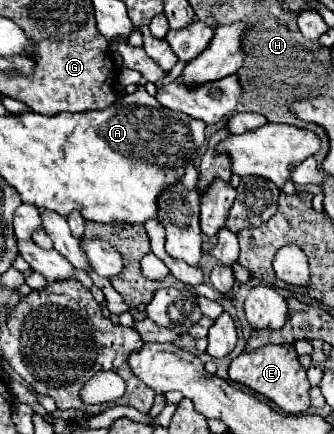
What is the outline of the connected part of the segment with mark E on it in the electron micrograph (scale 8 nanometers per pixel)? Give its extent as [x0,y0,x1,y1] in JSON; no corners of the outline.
[229,344,309,414]

